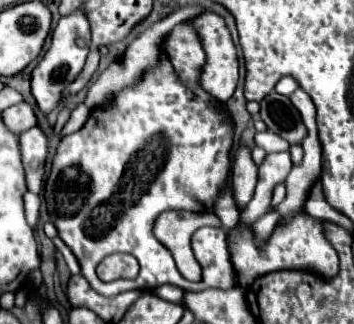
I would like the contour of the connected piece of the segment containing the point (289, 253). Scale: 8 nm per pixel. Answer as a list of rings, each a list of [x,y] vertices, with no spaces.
[[[296,216],[286,226],[276,226],[274,234],[270,236],[268,244],[264,248],[256,248],[252,240],[252,230],[230,230],[230,252],[232,252],[232,264],[238,272],[238,282],[242,288],[250,286],[252,280],[256,280],[262,274],[276,272],[276,270],[314,270],[324,276],[336,276],[338,272],[338,256],[330,248],[330,244],[324,238],[322,222],[312,216]]]

